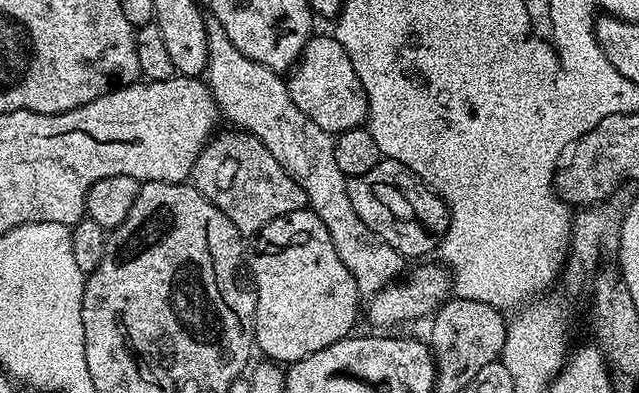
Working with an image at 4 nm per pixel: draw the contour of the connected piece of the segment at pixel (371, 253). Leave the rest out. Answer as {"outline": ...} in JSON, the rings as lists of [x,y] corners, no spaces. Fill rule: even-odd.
{"outline":[[[207,17],[208,32],[208,64],[204,81],[209,86],[216,100],[221,117],[237,129],[249,131],[258,137],[276,156],[278,163],[304,188],[306,205],[328,228],[328,236],[332,236],[332,244],[336,248],[336,256],[344,260],[344,268],[352,272],[358,285],[358,293],[362,296],[379,294],[390,282],[395,281],[403,273],[404,259],[392,244],[380,240],[360,216],[356,216],[356,208],[352,208],[352,200],[348,200],[346,174],[340,172],[340,164],[336,164],[334,138],[320,128],[320,124],[308,120],[290,95],[287,79],[279,71],[268,68],[256,60],[248,60],[232,40],[228,40],[228,32],[224,32],[224,24],[214,17]]]}

